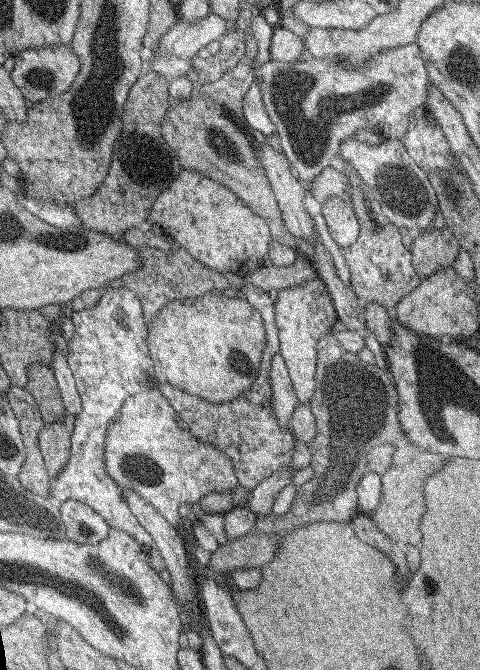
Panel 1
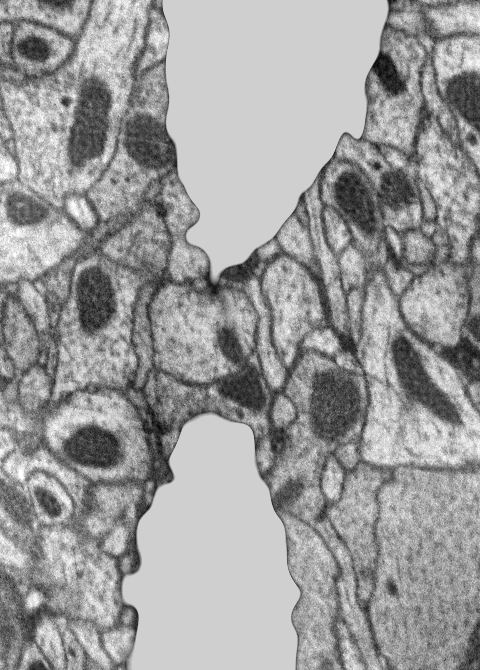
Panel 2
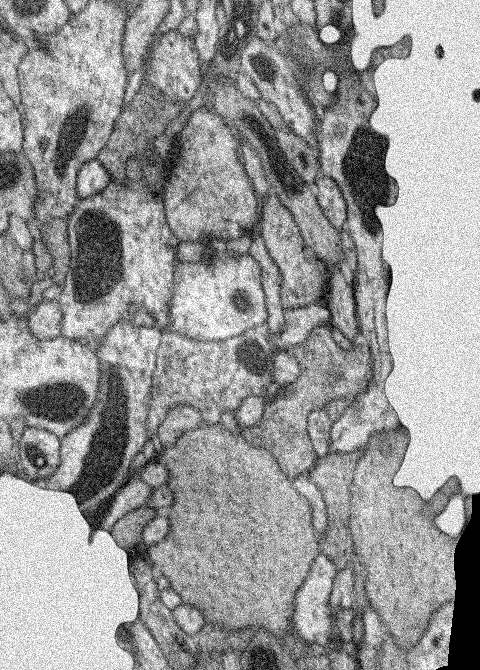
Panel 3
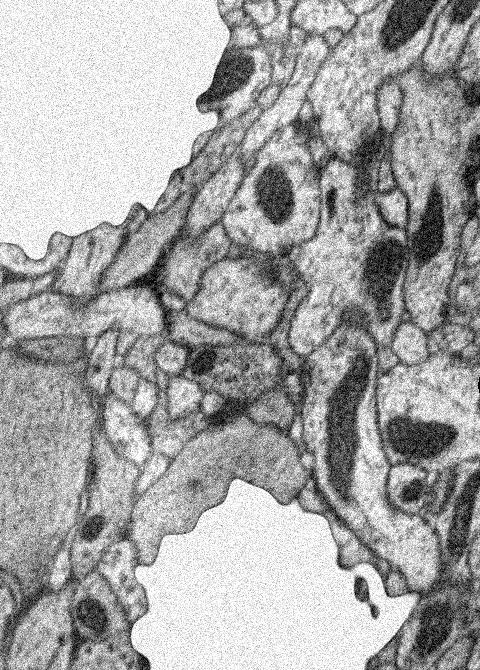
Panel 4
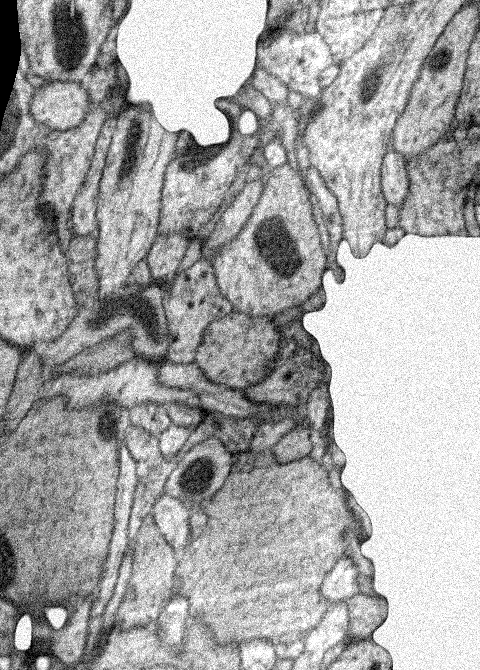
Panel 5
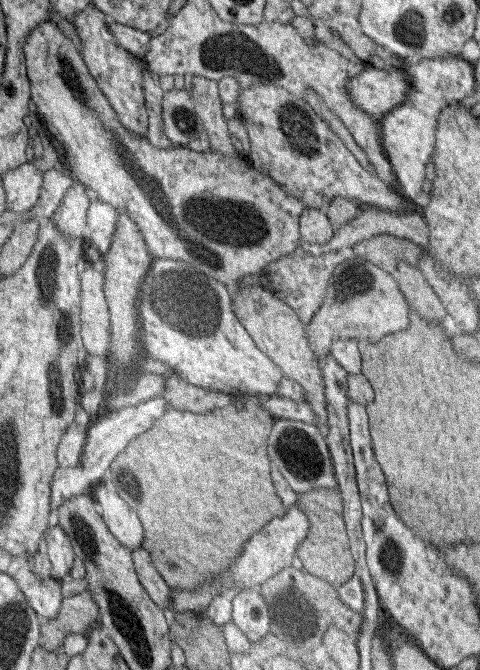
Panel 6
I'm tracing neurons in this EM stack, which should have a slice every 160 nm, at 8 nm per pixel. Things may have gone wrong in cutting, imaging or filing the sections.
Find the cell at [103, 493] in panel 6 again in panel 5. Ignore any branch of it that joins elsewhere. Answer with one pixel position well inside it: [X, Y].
[339, 586]

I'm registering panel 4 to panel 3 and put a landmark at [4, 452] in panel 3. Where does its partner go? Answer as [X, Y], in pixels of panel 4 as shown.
[444, 489]

